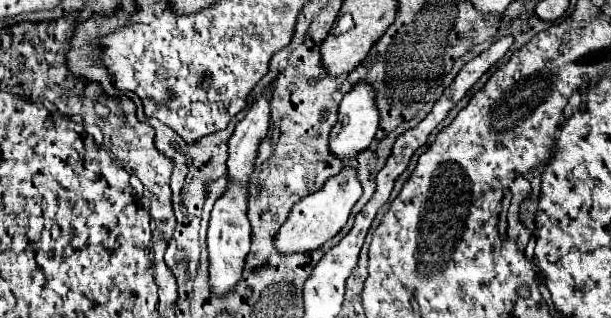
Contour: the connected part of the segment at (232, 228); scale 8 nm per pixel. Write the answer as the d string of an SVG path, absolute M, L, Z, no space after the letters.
M268 85L256 99L252 109L246 113L246 117L236 125L230 141L228 141L228 189L226 193L214 203L212 209L212 217L210 217L210 225L208 225L208 253L210 253L210 285L214 289L216 295L226 295L228 291L232 291L232 287L240 281L242 277L242 269L244 269L244 261L246 255L250 251L250 221L246 217L248 211L248 183L250 183L250 175L254 171L254 161L258 157L258 145L262 143L262 139L268 133L268 123L270 123L270 99L272 99L272 91L274 85Z

